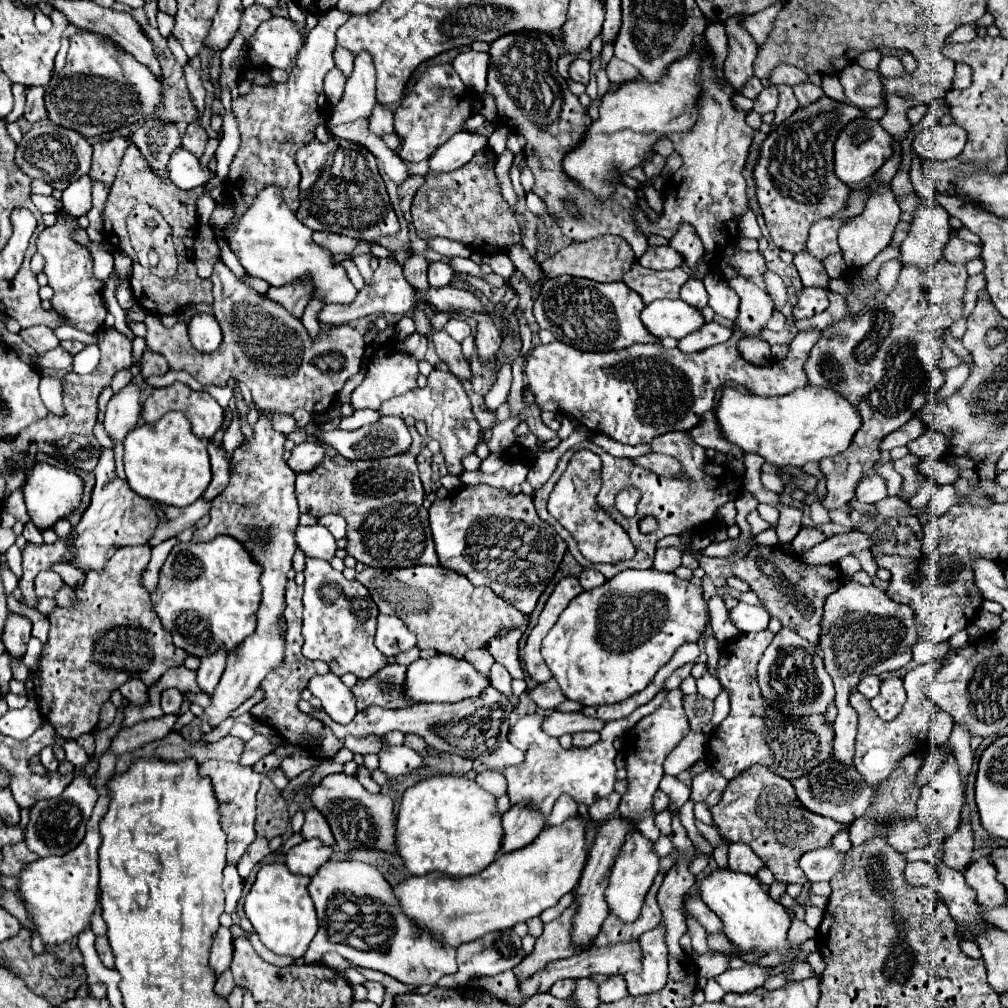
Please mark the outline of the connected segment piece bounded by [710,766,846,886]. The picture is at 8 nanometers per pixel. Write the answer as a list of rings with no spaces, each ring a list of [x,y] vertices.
[[[752,766],[726,786],[722,800],[710,808],[714,826],[730,842],[742,842],[750,846],[770,868],[778,882],[784,884],[806,884],[808,878],[798,866],[798,860],[804,852],[828,846],[832,836],[846,828],[844,824],[812,814],[806,810],[790,784],[790,780],[776,776],[766,766]]]

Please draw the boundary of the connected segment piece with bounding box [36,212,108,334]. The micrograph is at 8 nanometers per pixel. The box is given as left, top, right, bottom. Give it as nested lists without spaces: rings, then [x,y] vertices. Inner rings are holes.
[[[68,212],[60,214],[54,226],[48,226],[38,234],[36,246],[46,260],[44,274],[48,276],[48,284],[54,290],[54,296],[50,300],[52,308],[66,320],[68,326],[74,326],[88,334],[96,334],[104,326],[104,318],[108,312],[102,300],[102,284],[92,274],[90,248],[78,244],[72,236],[78,228],[80,228],[78,218],[70,216]]]

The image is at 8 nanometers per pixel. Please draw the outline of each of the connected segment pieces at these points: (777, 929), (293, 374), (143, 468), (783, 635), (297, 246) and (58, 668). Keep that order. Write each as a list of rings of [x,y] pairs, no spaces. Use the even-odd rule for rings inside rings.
[[[730,868],[714,870],[712,874],[708,874],[700,882],[700,898],[724,922],[726,936],[732,944],[736,944],[742,950],[754,950],[756,948],[756,950],[762,950],[762,954],[778,950],[790,958],[790,954],[788,954],[790,946],[786,942],[790,918],[788,918],[784,906],[774,902],[768,896],[768,892],[764,892],[762,884],[754,876],[734,872]]]
[[[222,260],[216,262],[210,280],[214,284],[216,320],[224,334],[220,348],[212,354],[202,354],[202,352],[194,350],[190,344],[188,326],[182,322],[176,322],[174,328],[164,328],[158,314],[148,314],[144,320],[144,324],[148,328],[148,332],[146,332],[148,348],[152,352],[162,354],[168,360],[170,370],[186,370],[202,384],[226,386],[230,378],[244,382],[250,388],[252,400],[258,408],[276,410],[280,414],[292,414],[296,408],[304,408],[310,414],[326,412],[328,406],[336,400],[344,382],[360,370],[360,362],[362,362],[362,356],[366,350],[366,342],[364,342],[362,334],[356,332],[352,326],[342,326],[344,332],[340,332],[340,326],[332,326],[332,328],[322,328],[318,338],[310,340],[310,336],[304,330],[304,326],[300,324],[300,320],[296,320],[290,312],[280,308],[276,302],[268,300],[266,296],[260,296],[258,292],[254,292],[252,288],[242,284]]]
[[[168,412],[156,424],[134,428],[124,440],[124,470],[134,492],[178,508],[198,500],[212,480],[206,442],[192,434],[190,422],[182,412]]]
[[[782,626],[782,630],[774,636],[772,644],[766,648],[766,652],[764,652],[764,656],[762,656],[760,664],[758,664],[758,682],[760,682],[760,688],[762,688],[762,696],[774,708],[778,708],[780,712],[790,714],[790,716],[808,716],[808,714],[814,714],[814,712],[826,712],[828,704],[834,700],[834,684],[832,684],[830,674],[824,670],[824,662],[822,662],[818,646],[810,644],[806,638],[798,636],[794,630],[790,630],[786,626]],[[774,670],[778,670],[780,676],[784,678],[784,682],[786,682],[786,688],[778,688],[778,692],[770,684],[770,680],[774,678]]]
[[[268,186],[256,196],[254,204],[240,218],[236,232],[230,236],[228,246],[238,256],[240,264],[250,276],[262,278],[270,286],[284,286],[310,278],[314,282],[312,298],[318,298],[324,304],[354,302],[358,290],[348,280],[342,262],[334,264],[334,254],[326,252],[326,248],[322,248],[320,244],[314,244],[310,236],[312,230],[306,228],[282,202],[280,190],[276,186]]]
[[[148,546],[118,548],[102,574],[86,574],[78,600],[70,610],[54,608],[48,616],[50,632],[38,662],[40,714],[68,740],[92,732],[102,704],[126,678],[138,676],[146,686],[154,684],[166,668],[180,666],[188,656],[170,640],[154,612],[148,590],[140,586],[140,574],[150,562]]]

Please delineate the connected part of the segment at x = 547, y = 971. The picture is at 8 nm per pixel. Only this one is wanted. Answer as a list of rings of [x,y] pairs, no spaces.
[[[632,940],[628,944],[616,944],[616,946],[610,946],[610,948],[592,948],[590,952],[586,950],[580,956],[554,960],[542,972],[538,972],[532,978],[520,982],[520,990],[522,990],[524,998],[528,998],[528,996],[532,996],[536,992],[548,992],[556,980],[564,980],[564,978],[588,978],[590,974],[638,972],[640,970],[640,958],[642,958],[642,952],[640,952],[640,946],[638,946],[638,940]]]

